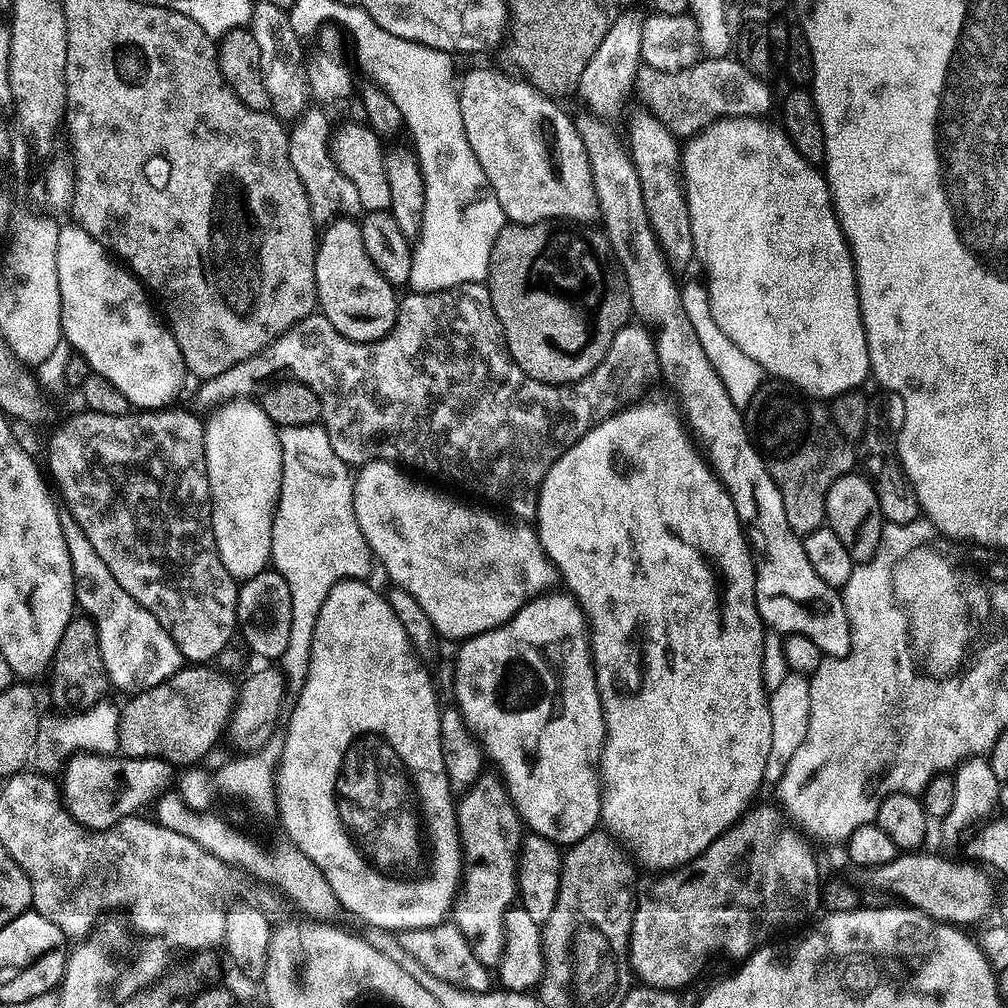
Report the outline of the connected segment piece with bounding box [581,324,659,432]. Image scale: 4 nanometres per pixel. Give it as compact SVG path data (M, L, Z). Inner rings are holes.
M637 325L620 329L605 347L595 370L581 379L584 383L584 429L587 432L633 403L648 380L659 373L655 339L647 327Z

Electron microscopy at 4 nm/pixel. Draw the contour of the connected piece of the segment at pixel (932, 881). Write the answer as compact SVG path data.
M905 851L882 866L867 869L866 876L874 887L892 896L901 896L907 907L925 912L931 920L939 920L941 924L969 926L997 911L996 884L979 863L967 859L951 860L928 851Z

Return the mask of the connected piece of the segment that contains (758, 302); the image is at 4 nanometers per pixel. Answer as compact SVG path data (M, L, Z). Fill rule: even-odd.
M725 118L698 136L691 137L682 148L683 186L687 193L690 223L693 230L695 259L704 263L708 271L706 287L714 322L722 326L726 338L734 342L739 350L750 354L754 362L764 369L769 377L777 376L777 381L787 382L793 389L812 398L833 398L844 392L859 389L864 379L870 376L870 354L866 342L866 330L860 313L860 294L856 288L856 264L852 261L852 250L836 218L836 208L832 205L832 192L828 188L825 173L811 164L788 141L787 132L772 124L764 124L760 118Z

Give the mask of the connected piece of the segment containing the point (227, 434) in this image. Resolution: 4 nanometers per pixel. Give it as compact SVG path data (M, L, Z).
M248 398L221 404L213 412L216 413L207 417L204 426L204 445L212 495L214 542L222 558L222 566L226 566L226 570L236 581L243 582L254 578L254 574L265 571L272 558L272 516L276 512L276 499L280 497L282 478L280 434L259 403Z

